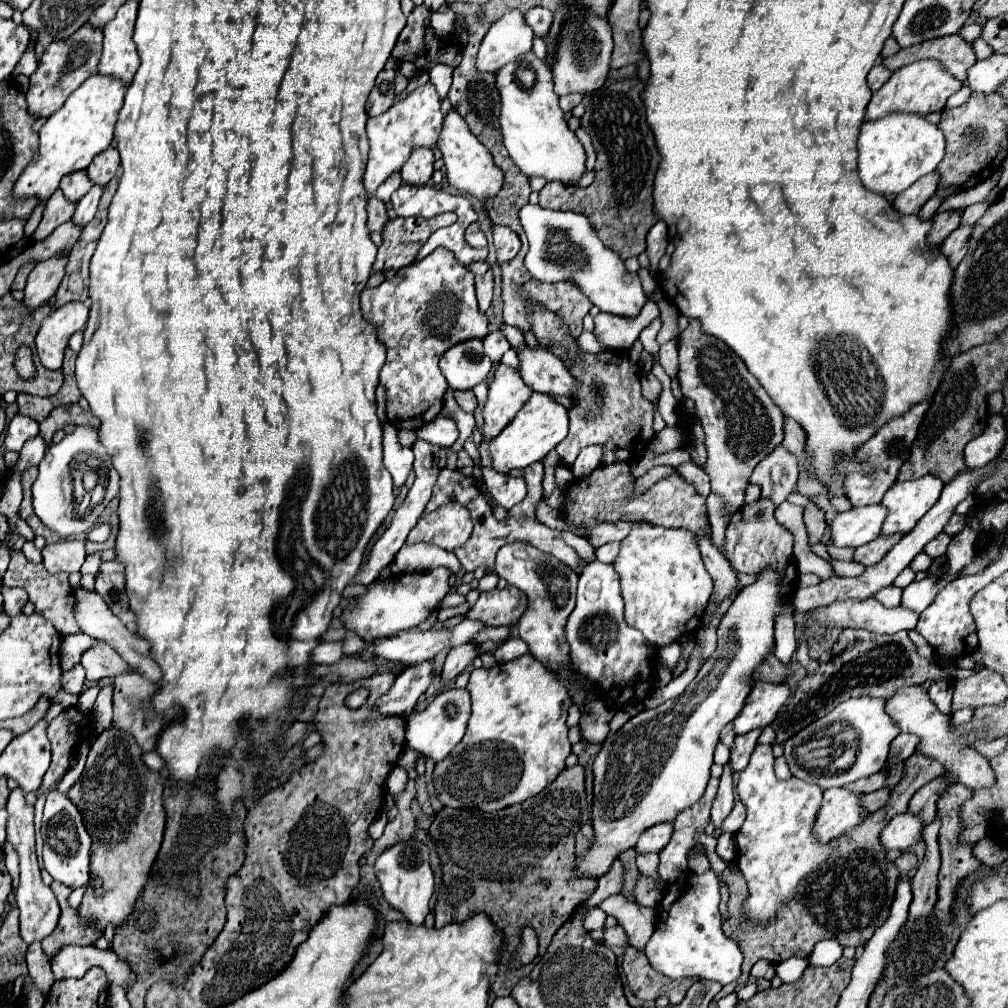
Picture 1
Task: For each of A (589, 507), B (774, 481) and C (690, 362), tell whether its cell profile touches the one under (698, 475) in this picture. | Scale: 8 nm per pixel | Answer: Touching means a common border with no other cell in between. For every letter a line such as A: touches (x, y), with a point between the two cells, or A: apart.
A: touches (690, 485)
B: apart
C: touches (709, 479)

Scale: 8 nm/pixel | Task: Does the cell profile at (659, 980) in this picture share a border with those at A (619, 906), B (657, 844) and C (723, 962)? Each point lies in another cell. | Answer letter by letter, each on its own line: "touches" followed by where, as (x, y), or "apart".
A: touches (636, 947)
B: apart
C: touches (662, 973)

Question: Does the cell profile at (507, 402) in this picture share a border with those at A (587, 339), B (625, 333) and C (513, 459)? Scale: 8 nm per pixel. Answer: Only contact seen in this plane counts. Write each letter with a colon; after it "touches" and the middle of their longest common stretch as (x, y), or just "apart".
A: apart
B: apart
C: touches (514, 416)

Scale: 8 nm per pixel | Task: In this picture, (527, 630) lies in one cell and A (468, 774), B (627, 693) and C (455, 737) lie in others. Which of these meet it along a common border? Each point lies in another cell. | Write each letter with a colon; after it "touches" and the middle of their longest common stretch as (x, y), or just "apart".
A: touches (539, 661)
B: touches (566, 622)
C: apart

